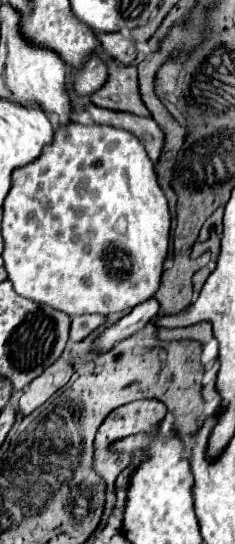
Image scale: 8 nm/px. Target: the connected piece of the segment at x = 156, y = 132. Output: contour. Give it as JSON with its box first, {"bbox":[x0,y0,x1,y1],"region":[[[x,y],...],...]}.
{"bbox":[86,103,164,163],"region":[[[92,103],[86,105],[86,113],[94,119],[94,123],[114,125],[114,127],[120,127],[120,129],[128,129],[146,147],[150,159],[154,163],[158,161],[160,149],[162,149],[162,143],[164,143],[164,133],[162,133],[162,129],[150,117],[138,117],[138,115],[126,113],[126,111],[100,109],[100,107],[92,105]]]}

